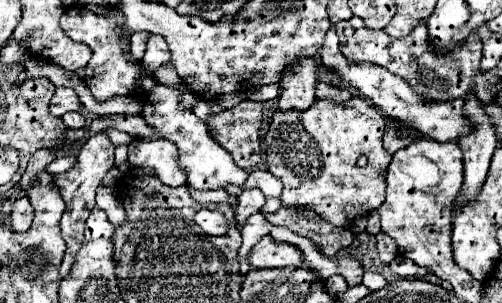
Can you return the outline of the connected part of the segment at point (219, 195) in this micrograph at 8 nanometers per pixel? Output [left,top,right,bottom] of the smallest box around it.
[188,188,238,210]

